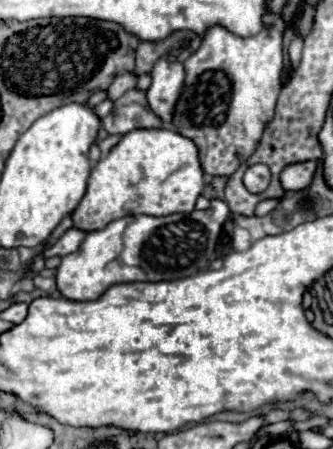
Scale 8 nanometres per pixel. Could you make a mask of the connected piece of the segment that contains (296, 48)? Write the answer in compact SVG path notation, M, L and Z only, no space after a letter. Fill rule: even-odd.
M294 37L290 43L290 69L296 69L298 61L300 61L300 53L302 53L302 37Z

